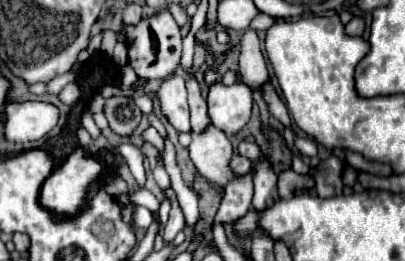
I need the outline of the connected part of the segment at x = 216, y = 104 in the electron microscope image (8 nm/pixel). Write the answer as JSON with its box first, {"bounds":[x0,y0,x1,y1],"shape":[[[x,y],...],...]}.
{"bounds":[207,81,253,137],"shape":[[[239,81],[229,87],[223,83],[213,85],[207,97],[211,123],[229,137],[237,135],[251,119],[251,107],[253,107],[251,97],[253,89]]]}

